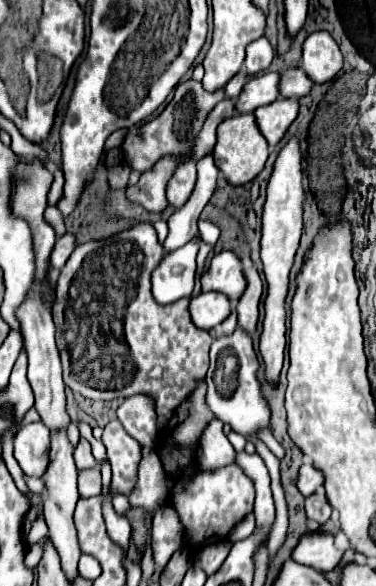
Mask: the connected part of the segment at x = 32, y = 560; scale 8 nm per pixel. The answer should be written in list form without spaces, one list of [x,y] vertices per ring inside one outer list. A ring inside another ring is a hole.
[[[28,547],[28,549],[26,549],[26,559],[24,559],[26,563],[24,563],[24,565],[26,565],[28,569],[34,569],[34,567],[38,565],[40,557],[42,557],[42,547]]]

